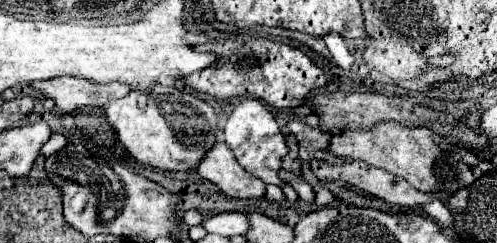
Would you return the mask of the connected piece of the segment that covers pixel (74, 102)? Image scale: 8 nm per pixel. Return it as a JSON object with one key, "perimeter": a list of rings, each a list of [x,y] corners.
{"perimeter":[[[60,76],[46,82],[34,82],[32,86],[42,90],[48,98],[54,98],[56,106],[64,112],[74,112],[82,106],[104,106],[130,92],[126,84],[94,84],[92,80],[82,80],[76,76]]]}

